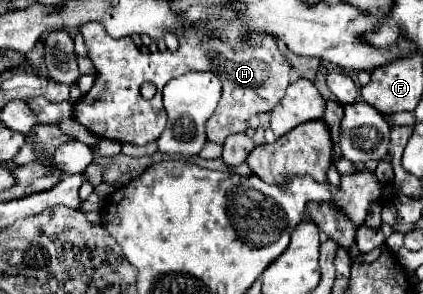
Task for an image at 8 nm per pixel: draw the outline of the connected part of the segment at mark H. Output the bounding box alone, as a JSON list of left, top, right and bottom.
[75,22,291,144]

